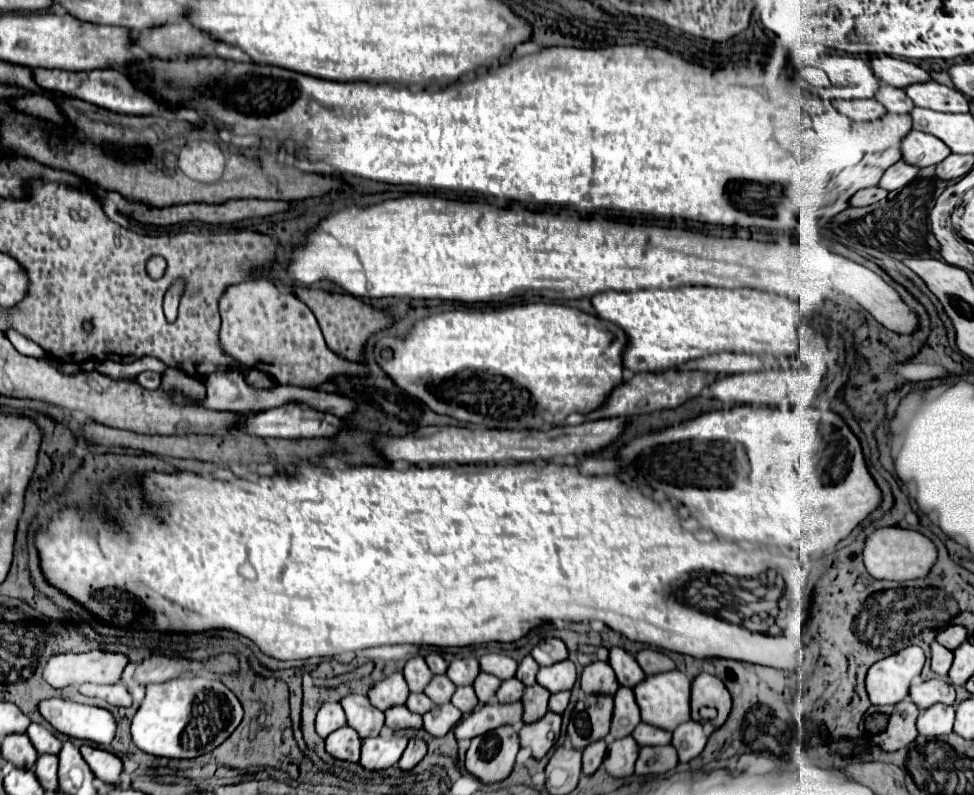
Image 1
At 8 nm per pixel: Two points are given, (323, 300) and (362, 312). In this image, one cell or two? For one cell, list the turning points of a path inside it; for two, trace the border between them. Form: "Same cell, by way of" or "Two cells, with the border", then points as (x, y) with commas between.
Same cell, by way of (343, 310)

